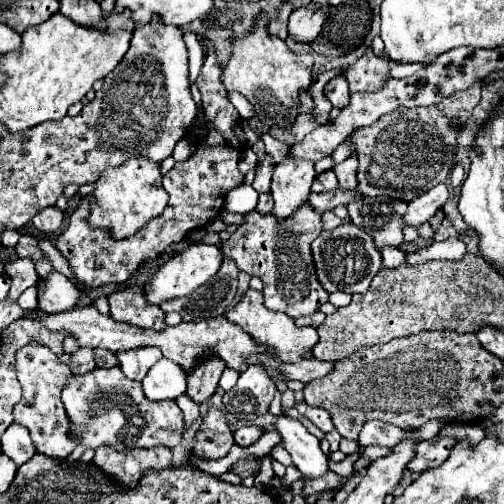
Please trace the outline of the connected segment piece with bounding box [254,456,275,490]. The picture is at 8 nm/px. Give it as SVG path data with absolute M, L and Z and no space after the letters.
M264 456L262 458L260 473L255 478L254 485L261 490L261 488L265 488L269 484L274 475L275 473L272 469L271 459L269 459L269 456Z

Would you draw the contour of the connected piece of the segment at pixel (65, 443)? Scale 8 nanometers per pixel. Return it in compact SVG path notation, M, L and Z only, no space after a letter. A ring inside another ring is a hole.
M33 342L17 352L17 378L23 386L23 398L13 410L15 422L29 430L37 452L49 458L69 456L77 448L79 438L71 438L71 424L61 402L61 390L65 388L65 382L73 378L73 372L47 346Z

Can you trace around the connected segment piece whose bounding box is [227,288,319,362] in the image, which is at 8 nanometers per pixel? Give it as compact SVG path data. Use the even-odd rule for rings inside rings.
M251 288L245 292L245 296L241 298L241 302L227 312L227 320L231 320L237 326L241 326L241 330L245 330L257 344L267 346L267 350L273 350L273 354L281 362L299 362L319 342L319 334L317 334L315 328L311 328L311 326L297 328L295 322L293 322L293 318L289 318L287 314L273 312L273 310L265 308L263 294L251 290Z

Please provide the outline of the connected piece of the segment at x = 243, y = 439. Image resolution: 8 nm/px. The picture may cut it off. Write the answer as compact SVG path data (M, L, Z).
M239 426L235 432L235 442L241 446L249 446L253 442L257 442L263 436L263 428L261 426Z

